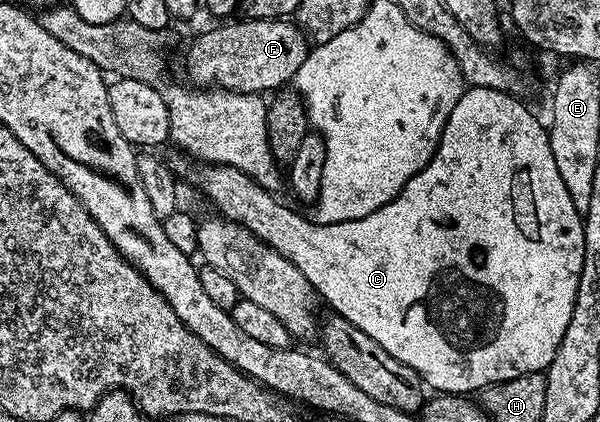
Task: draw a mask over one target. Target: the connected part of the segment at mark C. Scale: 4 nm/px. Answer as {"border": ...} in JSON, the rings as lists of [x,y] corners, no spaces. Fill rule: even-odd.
{"border":[[[469,86],[464,95],[454,105],[454,113],[446,121],[440,134],[440,143],[436,146],[434,157],[419,171],[396,196],[386,205],[382,205],[374,213],[361,219],[351,219],[341,223],[318,223],[304,215],[299,215],[292,207],[279,203],[272,196],[269,188],[263,187],[258,181],[250,178],[242,169],[234,169],[221,163],[200,163],[197,165],[189,156],[180,153],[176,160],[171,160],[173,175],[189,179],[204,195],[209,195],[213,203],[220,209],[219,214],[231,223],[240,223],[261,239],[263,243],[274,248],[282,257],[289,259],[310,281],[313,291],[321,300],[332,306],[331,310],[341,315],[346,321],[353,323],[366,337],[378,341],[390,357],[394,357],[402,365],[410,365],[420,374],[421,380],[428,383],[436,393],[450,395],[468,395],[494,383],[510,381],[511,378],[522,377],[534,372],[547,372],[550,361],[554,361],[554,353],[558,353],[558,345],[562,345],[562,333],[566,333],[566,325],[570,325],[570,313],[574,309],[574,297],[578,293],[578,277],[582,273],[584,260],[584,221],[581,213],[574,207],[566,191],[566,184],[554,163],[554,153],[551,152],[549,132],[545,124],[536,120],[536,115],[515,94],[486,89],[485,87]],[[442,210],[448,214],[444,227],[428,227],[436,219],[436,211]]]}

